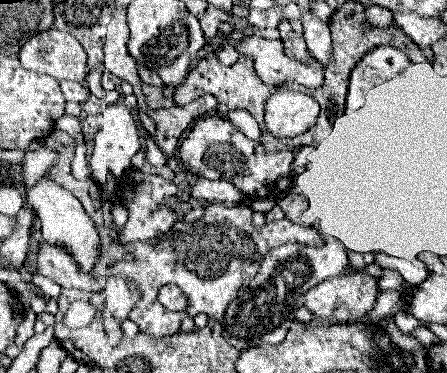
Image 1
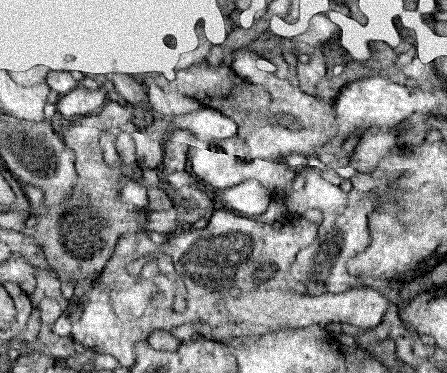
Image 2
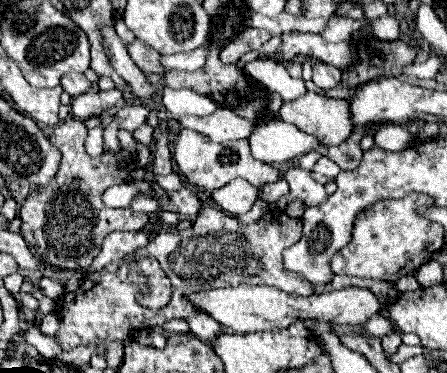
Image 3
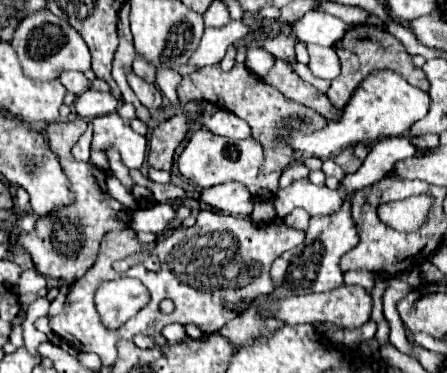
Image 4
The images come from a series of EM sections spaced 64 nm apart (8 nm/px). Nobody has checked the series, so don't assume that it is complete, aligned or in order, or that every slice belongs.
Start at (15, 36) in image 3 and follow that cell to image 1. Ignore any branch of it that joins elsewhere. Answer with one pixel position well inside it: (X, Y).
(55, 54)

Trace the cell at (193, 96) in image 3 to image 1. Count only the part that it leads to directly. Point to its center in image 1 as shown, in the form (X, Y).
(164, 35)

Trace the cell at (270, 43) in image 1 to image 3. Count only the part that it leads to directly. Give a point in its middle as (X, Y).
(330, 119)

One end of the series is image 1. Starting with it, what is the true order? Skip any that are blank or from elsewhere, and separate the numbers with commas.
1, 4, 2, 3

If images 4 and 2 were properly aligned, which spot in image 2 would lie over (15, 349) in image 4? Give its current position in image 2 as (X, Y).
(29, 350)

